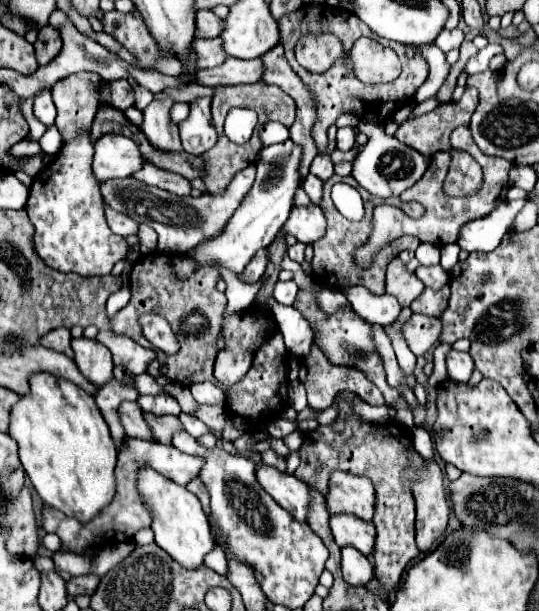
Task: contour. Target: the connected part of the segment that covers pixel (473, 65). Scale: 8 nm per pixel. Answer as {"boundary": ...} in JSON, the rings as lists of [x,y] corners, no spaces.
{"boundary":[[[488,43],[488,47],[484,47],[482,51],[478,51],[478,55],[472,57],[472,59],[466,63],[464,73],[470,77],[470,75],[474,75],[474,73],[480,73],[480,71],[488,69],[490,59],[492,59],[494,55],[498,55],[498,53],[502,53],[502,45],[500,45],[500,43]]]}

